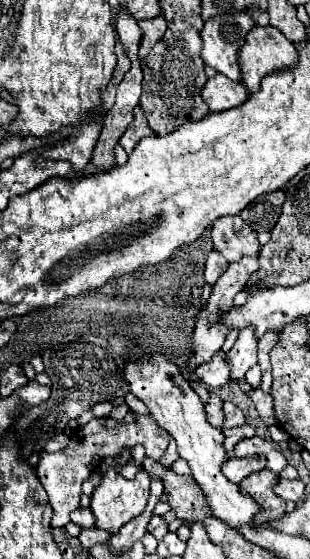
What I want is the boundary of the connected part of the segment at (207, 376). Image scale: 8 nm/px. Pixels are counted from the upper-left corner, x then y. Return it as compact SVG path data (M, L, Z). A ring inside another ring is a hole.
M219 352L215 356L215 360L211 360L209 364L203 364L201 368L195 370L197 382L209 386L209 388L221 388L225 382L229 382L229 364L225 360L227 356L223 352Z

